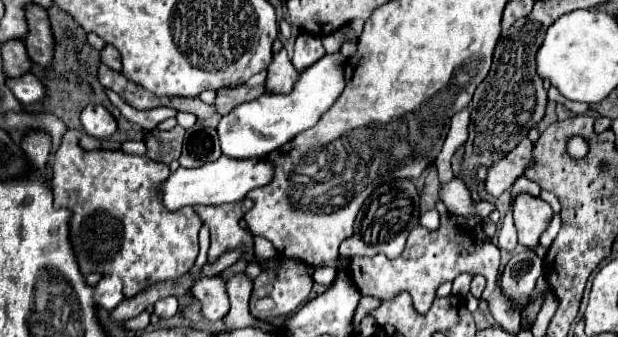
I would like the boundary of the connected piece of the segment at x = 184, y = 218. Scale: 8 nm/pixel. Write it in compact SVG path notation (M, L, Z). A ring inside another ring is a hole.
M67 131L63 143L53 159L53 179L55 179L55 207L65 207L71 211L69 219L69 237L79 263L79 271L85 275L117 275L123 281L123 295L133 297L139 291L147 289L159 281L177 281L185 275L199 253L199 229L201 219L191 207L183 207L183 211L167 211L159 199L155 199L155 183L161 183L169 175L169 167L165 163L153 161L149 157L127 155L119 151L83 151L79 147L81 131Z

